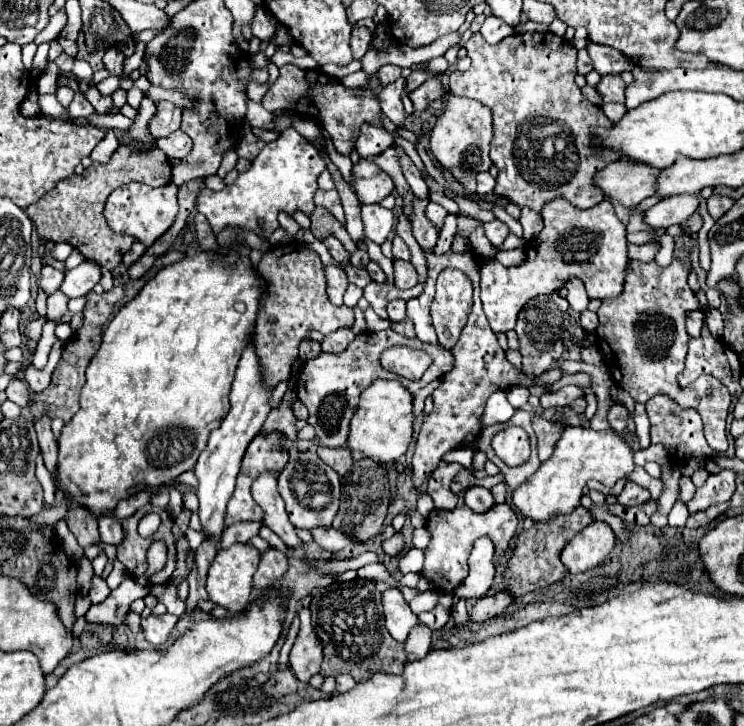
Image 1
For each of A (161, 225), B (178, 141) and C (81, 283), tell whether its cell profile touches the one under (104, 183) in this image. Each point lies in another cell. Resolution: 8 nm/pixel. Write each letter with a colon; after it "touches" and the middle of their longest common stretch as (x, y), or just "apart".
A: touches (115, 189)
B: touches (162, 151)
C: touches (93, 261)

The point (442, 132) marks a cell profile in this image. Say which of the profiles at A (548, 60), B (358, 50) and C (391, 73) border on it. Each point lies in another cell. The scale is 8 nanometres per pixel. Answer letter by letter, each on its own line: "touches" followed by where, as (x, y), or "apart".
A: touches (491, 117)
B: apart
C: apart

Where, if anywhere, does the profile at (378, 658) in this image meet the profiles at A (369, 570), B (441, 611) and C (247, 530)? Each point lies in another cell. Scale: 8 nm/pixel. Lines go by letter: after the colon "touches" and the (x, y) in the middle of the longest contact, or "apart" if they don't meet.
A: touches (366, 579)
B: apart
C: apart

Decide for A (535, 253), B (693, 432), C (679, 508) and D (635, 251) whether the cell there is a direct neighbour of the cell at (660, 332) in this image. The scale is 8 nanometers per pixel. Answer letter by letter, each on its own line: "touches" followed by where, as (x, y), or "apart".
A: touches (624, 285)
B: touches (680, 404)
C: apart
D: touches (641, 260)

